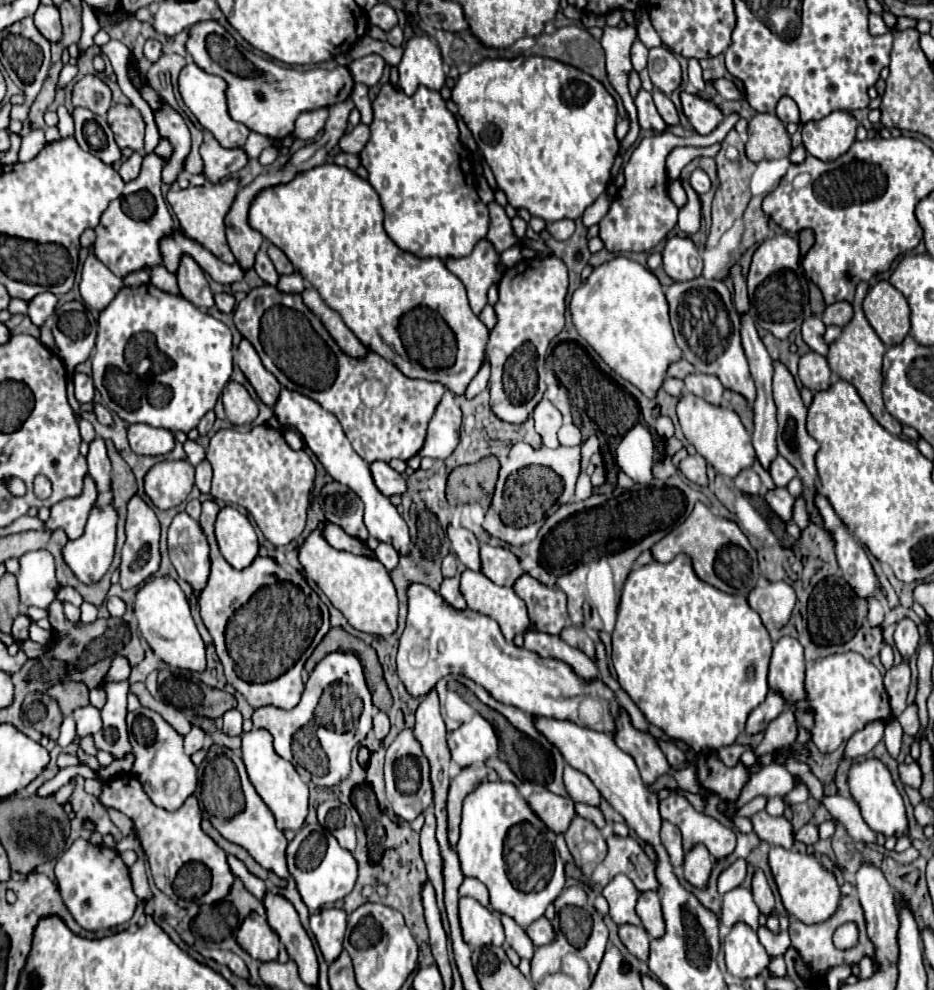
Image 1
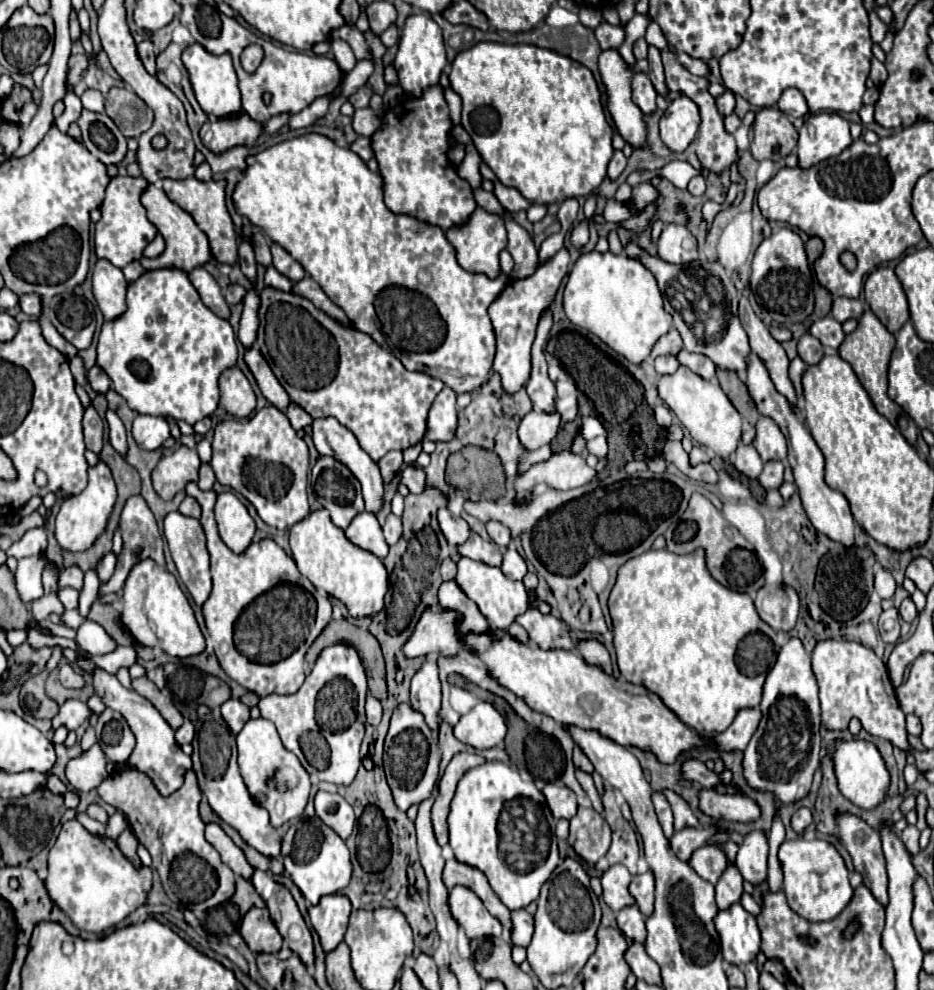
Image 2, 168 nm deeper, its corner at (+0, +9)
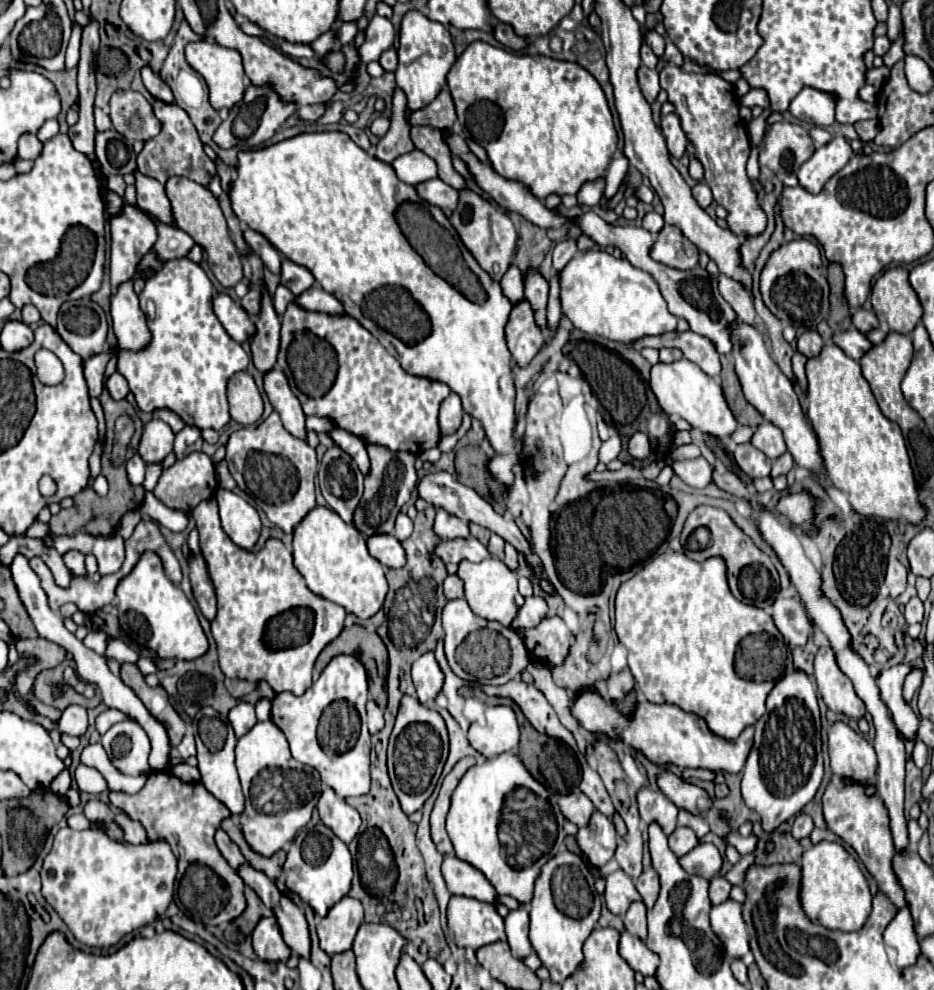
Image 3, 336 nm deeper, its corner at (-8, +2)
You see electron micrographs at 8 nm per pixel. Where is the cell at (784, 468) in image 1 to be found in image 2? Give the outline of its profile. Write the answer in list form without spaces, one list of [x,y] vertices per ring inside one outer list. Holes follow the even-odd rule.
[[[765,416],[759,418],[757,438],[755,438],[753,446],[759,452],[763,462],[769,462],[769,460],[785,462],[787,460],[787,440],[785,440],[783,432],[779,430],[779,426],[775,426],[775,422],[771,422],[771,418],[765,418]]]

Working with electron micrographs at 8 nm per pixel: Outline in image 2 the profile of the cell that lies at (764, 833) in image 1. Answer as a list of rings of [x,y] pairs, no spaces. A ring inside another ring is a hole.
[[[701,790],[701,810],[717,820],[751,824],[759,820],[761,810],[755,800],[737,794],[717,794],[715,790]]]

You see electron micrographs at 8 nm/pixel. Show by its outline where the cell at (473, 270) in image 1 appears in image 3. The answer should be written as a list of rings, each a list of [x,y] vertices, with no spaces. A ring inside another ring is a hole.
[[[465,187],[465,189],[459,189],[459,201],[457,201],[457,207],[451,213],[449,221],[457,229],[461,241],[467,245],[467,249],[473,253],[473,257],[479,261],[479,265],[483,269],[487,269],[487,273],[495,281],[499,281],[511,265],[511,257],[515,251],[515,243],[517,243],[517,229],[515,229],[511,217],[503,209],[493,205],[491,201],[477,195],[473,189]]]

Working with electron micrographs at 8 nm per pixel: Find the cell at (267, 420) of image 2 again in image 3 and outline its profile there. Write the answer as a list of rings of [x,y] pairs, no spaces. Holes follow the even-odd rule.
[[[273,411],[265,421],[261,421],[255,427],[243,427],[231,433],[227,443],[227,461],[229,471],[239,481],[241,489],[245,489],[257,503],[257,507],[261,507],[267,513],[267,517],[285,533],[291,533],[295,525],[315,507],[315,449],[309,447],[305,441],[293,437],[289,431],[285,431],[277,411]]]

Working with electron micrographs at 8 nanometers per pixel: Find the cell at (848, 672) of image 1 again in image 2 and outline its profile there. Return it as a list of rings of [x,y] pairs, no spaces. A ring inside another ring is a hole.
[[[821,640],[813,650],[813,674],[819,684],[821,722],[831,732],[843,732],[851,718],[859,718],[861,726],[879,738],[907,750],[905,714],[897,702],[895,688],[889,680],[887,666],[875,652],[859,642]]]

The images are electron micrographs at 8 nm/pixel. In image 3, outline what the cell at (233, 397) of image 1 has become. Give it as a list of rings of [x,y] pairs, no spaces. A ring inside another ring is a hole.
[[[239,371],[227,383],[231,417],[241,425],[253,425],[263,415],[263,399],[247,371]]]

